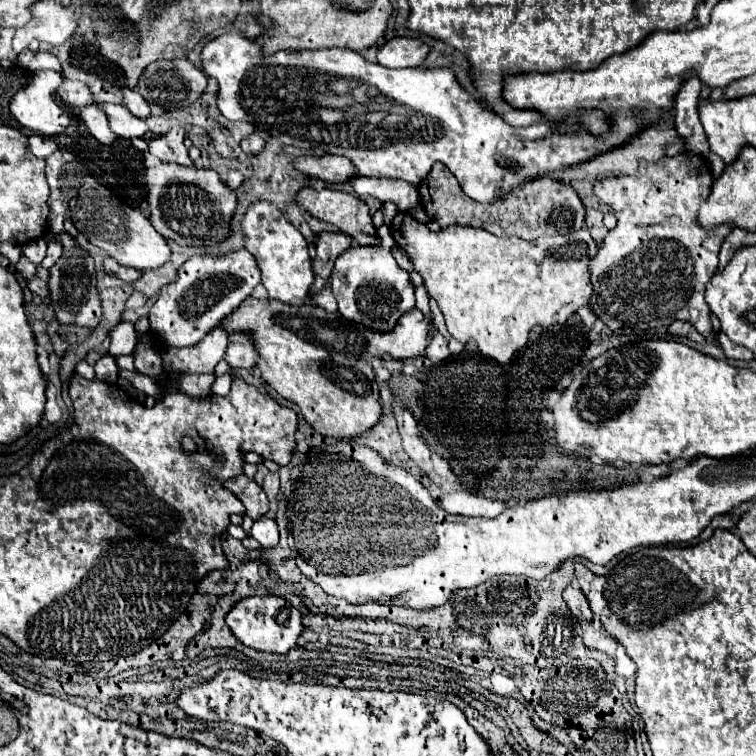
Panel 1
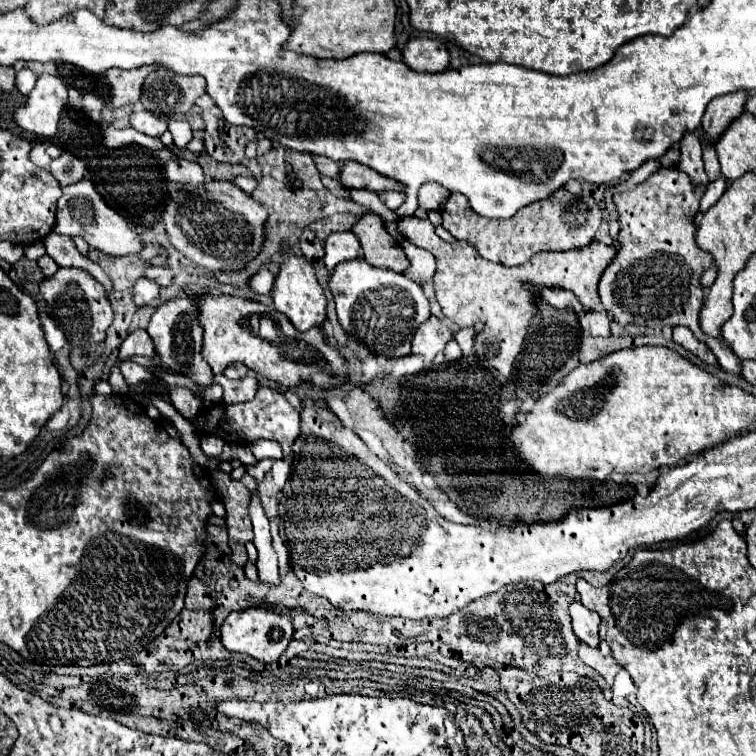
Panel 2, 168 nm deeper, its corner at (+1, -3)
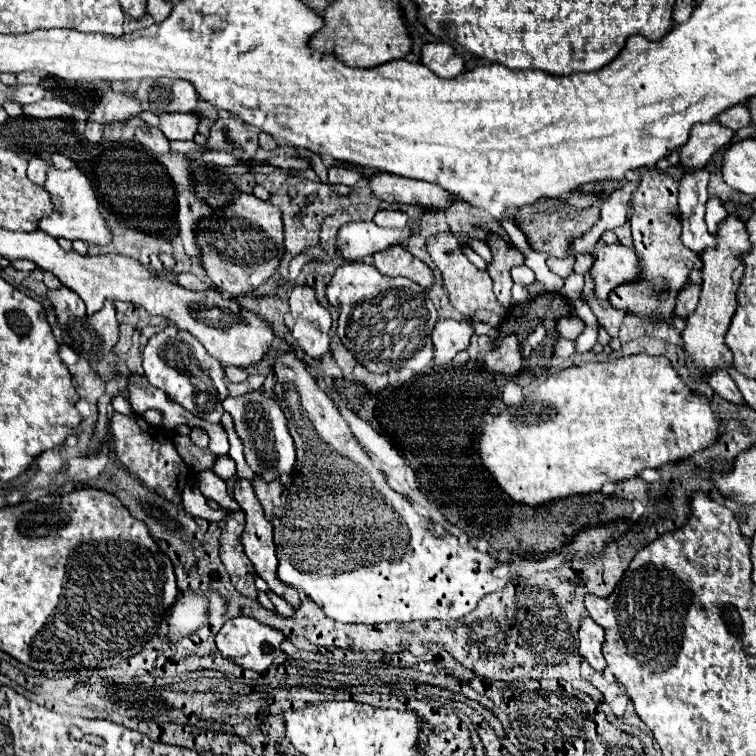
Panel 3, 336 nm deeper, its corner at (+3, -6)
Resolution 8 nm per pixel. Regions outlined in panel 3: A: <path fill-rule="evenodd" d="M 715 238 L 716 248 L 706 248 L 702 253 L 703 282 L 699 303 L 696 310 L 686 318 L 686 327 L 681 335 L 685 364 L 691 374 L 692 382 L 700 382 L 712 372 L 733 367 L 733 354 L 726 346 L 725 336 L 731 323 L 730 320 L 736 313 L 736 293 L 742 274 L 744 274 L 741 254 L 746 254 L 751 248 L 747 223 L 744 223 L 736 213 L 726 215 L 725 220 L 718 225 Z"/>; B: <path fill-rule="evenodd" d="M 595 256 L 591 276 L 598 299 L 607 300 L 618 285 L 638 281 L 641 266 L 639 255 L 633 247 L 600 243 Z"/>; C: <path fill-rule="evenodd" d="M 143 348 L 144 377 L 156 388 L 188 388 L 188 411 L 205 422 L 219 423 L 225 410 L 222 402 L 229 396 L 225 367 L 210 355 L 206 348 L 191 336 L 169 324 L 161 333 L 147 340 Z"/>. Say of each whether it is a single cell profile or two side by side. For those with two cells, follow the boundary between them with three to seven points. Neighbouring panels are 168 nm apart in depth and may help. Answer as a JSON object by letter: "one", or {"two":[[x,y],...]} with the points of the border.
{"A":"one","B":"one","C":"one"}

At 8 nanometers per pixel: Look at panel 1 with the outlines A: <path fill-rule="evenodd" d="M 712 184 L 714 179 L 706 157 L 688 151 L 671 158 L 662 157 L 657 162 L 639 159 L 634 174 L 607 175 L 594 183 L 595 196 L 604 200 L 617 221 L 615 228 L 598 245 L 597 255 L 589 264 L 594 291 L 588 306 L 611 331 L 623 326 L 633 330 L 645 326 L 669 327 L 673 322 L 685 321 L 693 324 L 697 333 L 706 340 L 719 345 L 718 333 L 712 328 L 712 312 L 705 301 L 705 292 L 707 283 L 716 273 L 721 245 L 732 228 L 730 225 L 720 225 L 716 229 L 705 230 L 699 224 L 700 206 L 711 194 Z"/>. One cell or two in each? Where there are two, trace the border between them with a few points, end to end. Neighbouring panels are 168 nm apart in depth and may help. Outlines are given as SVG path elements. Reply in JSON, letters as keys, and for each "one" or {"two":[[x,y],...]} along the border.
{"A":"one"}

